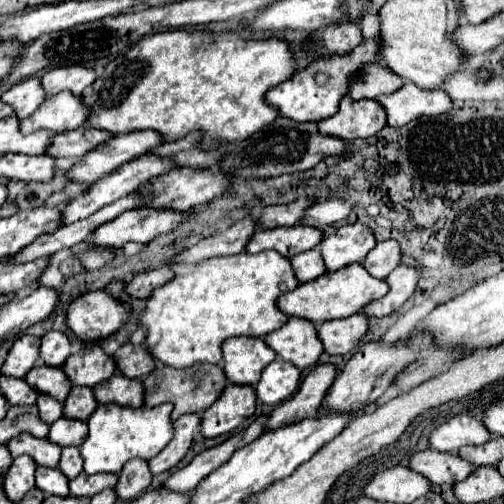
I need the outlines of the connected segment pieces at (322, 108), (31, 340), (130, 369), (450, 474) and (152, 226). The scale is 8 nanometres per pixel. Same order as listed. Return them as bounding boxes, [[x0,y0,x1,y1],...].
[[265,37,377,121],[3,335,41,377],[113,343,157,379],[409,449,475,485],[91,211,187,249]]

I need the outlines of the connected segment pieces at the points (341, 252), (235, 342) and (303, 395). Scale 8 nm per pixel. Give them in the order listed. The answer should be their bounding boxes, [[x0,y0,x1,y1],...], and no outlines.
[[321,225,375,271],[223,337,275,385],[265,365,337,433]]

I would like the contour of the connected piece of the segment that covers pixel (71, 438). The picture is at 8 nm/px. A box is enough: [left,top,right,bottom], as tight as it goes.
[49,417,87,447]

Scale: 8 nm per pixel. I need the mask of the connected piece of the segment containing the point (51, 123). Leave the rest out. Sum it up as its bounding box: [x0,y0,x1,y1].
[19,91,85,135]

